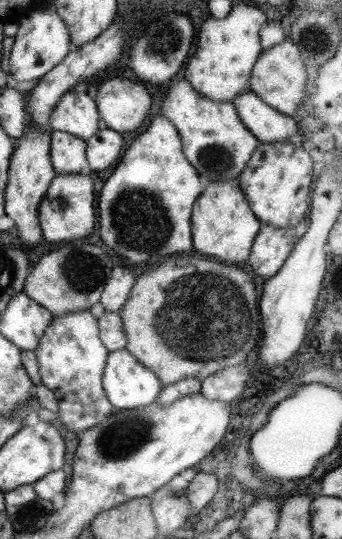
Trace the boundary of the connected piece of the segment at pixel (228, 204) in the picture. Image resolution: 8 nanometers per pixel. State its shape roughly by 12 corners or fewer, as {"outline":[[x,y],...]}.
{"outline":[[205,182],[192,252],[234,265],[261,223],[237,183]]}

